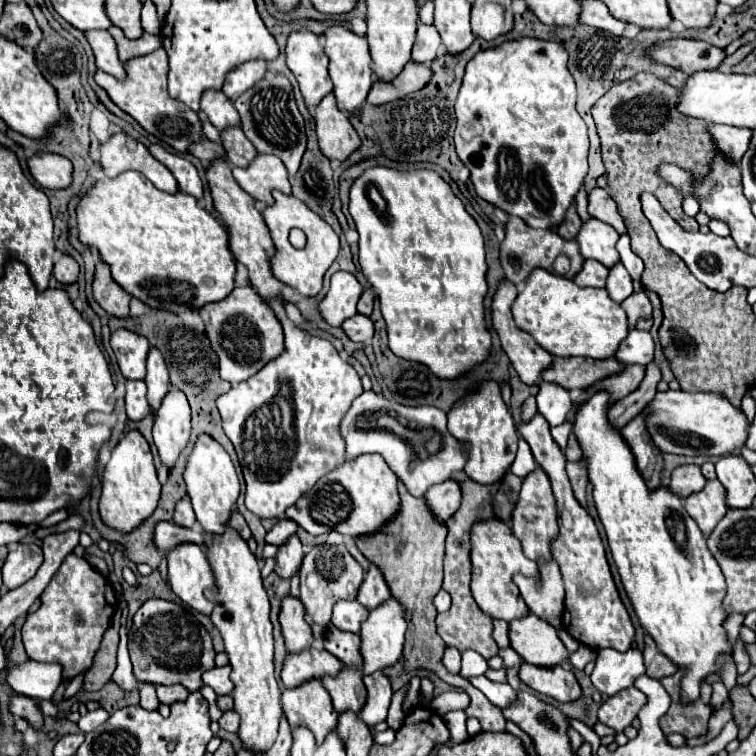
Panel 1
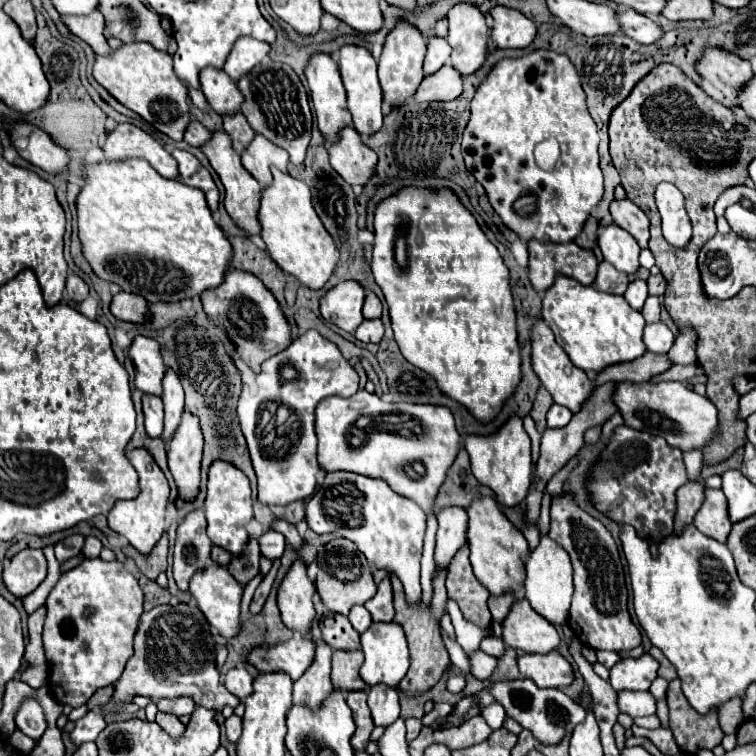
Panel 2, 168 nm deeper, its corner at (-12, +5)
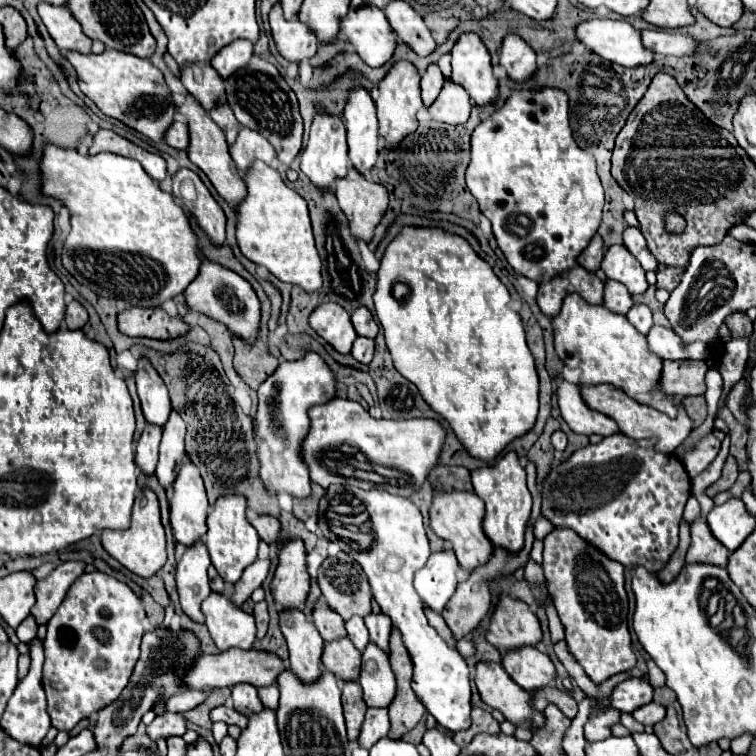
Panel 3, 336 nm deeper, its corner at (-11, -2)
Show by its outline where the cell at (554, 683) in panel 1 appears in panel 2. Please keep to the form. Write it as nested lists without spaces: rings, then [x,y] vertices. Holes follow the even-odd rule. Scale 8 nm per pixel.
[[[522,653],[518,657],[518,669],[524,677],[532,679],[540,687],[566,687],[572,683],[572,667],[558,653]]]

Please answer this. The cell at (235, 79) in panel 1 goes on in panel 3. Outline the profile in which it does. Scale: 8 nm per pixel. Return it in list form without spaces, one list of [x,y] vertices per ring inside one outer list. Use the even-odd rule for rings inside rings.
[[[235,40],[235,42],[227,44],[223,50],[219,50],[219,54],[211,60],[211,66],[223,78],[229,78],[231,74],[235,74],[235,70],[247,66],[247,62],[251,62],[251,58],[253,58],[253,42]]]

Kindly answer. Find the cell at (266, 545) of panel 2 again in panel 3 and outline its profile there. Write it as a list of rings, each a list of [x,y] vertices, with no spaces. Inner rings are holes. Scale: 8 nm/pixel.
[[[257,558],[251,566],[247,566],[247,570],[239,578],[239,582],[235,582],[235,592],[231,596],[231,600],[237,606],[241,606],[251,596],[251,592],[263,584],[263,580],[269,574],[269,566],[271,566],[271,562],[269,560],[261,560],[261,558]]]

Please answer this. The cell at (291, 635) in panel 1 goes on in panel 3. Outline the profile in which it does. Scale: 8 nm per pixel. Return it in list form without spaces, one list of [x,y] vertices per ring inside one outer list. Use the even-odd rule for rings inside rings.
[[[291,538],[279,550],[279,566],[271,582],[271,594],[281,610],[299,608],[309,596],[309,572],[305,566],[305,548],[299,538]]]

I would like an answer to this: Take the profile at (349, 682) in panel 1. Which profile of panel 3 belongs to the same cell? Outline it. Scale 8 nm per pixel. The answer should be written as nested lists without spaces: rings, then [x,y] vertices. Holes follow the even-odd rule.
[[[339,638],[325,644],[323,650],[323,668],[335,674],[339,680],[355,682],[361,670],[361,652],[353,646],[349,638]]]

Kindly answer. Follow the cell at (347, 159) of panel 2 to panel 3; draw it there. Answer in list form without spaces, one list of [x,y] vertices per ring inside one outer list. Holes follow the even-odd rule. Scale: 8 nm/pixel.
[[[351,166],[347,170],[347,178],[339,178],[339,182],[335,182],[335,194],[351,224],[353,236],[369,242],[375,226],[387,210],[387,188],[371,182]]]

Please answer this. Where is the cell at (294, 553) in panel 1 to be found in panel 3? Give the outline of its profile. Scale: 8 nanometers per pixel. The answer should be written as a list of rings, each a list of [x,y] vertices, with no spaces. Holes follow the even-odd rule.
[[[255,516],[251,520],[251,524],[257,530],[259,538],[265,540],[267,544],[277,544],[279,542],[281,526],[279,526],[279,520],[277,518],[271,518],[271,516]]]

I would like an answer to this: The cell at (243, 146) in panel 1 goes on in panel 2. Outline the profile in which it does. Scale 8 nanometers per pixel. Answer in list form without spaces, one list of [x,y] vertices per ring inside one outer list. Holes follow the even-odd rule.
[[[240,111],[234,115],[222,115],[222,119],[224,119],[224,131],[230,135],[236,153],[242,153],[254,135],[252,127],[248,127],[248,121],[244,119],[244,115],[240,115]]]

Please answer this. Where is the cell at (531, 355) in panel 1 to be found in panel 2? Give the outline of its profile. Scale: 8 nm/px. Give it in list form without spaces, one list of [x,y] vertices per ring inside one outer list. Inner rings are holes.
[[[538,319],[536,325],[534,325],[534,329],[532,329],[532,367],[534,367],[536,375],[540,377],[542,385],[554,397],[554,401],[558,405],[562,405],[562,407],[568,407],[572,413],[580,413],[582,405],[594,393],[592,381],[586,377],[584,371],[580,371],[578,367],[572,367],[572,361],[568,359],[568,355],[564,353],[564,349],[556,343],[554,333],[550,331],[550,327],[544,325],[542,319]]]

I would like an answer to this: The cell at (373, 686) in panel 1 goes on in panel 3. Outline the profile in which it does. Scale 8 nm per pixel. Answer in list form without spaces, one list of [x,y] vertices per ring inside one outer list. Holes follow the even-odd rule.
[[[369,708],[363,728],[361,728],[361,736],[359,736],[359,746],[363,748],[371,748],[379,738],[389,734],[389,710],[387,708]]]

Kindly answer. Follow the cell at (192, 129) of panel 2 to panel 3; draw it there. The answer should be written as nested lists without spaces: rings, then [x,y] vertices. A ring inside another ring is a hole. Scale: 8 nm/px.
[[[175,116],[175,122],[165,134],[165,142],[177,150],[185,150],[189,146],[189,126],[183,116]]]

